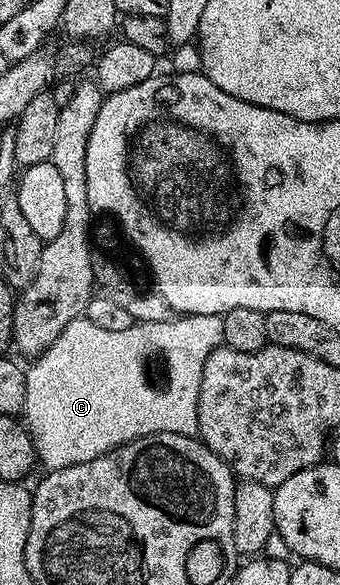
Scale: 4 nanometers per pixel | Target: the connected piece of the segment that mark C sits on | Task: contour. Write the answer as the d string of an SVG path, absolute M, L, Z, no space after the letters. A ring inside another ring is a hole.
M181 314L176 318L163 322L143 322L132 323L129 330L101 330L101 326L93 326L85 318L80 318L69 322L65 330L41 353L40 356L34 357L32 368L26 369L27 381L25 382L25 406L22 415L27 416L25 427L31 433L31 440L35 444L35 454L40 465L44 464L44 469L56 472L69 466L77 466L81 462L89 462L109 450L113 450L122 444L133 442L142 436L157 434L158 432L168 432L169 434L185 434L186 436L198 437L199 419L197 418L197 398L201 390L201 374L205 370L205 358L213 354L215 348L224 347L223 343L223 317L214 316L213 314L193 314L192 316ZM160 356L163 359L163 372L167 377L164 378L163 384L154 384L151 376L147 373L147 360L155 360Z

